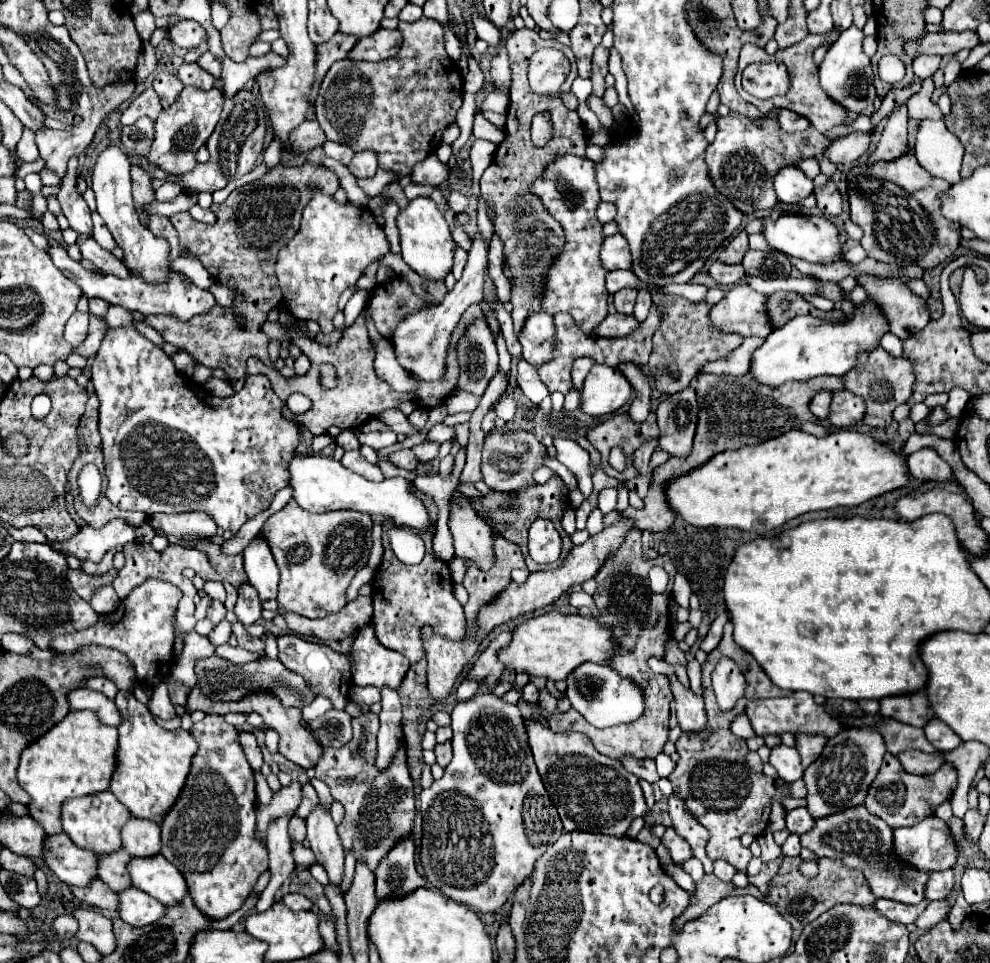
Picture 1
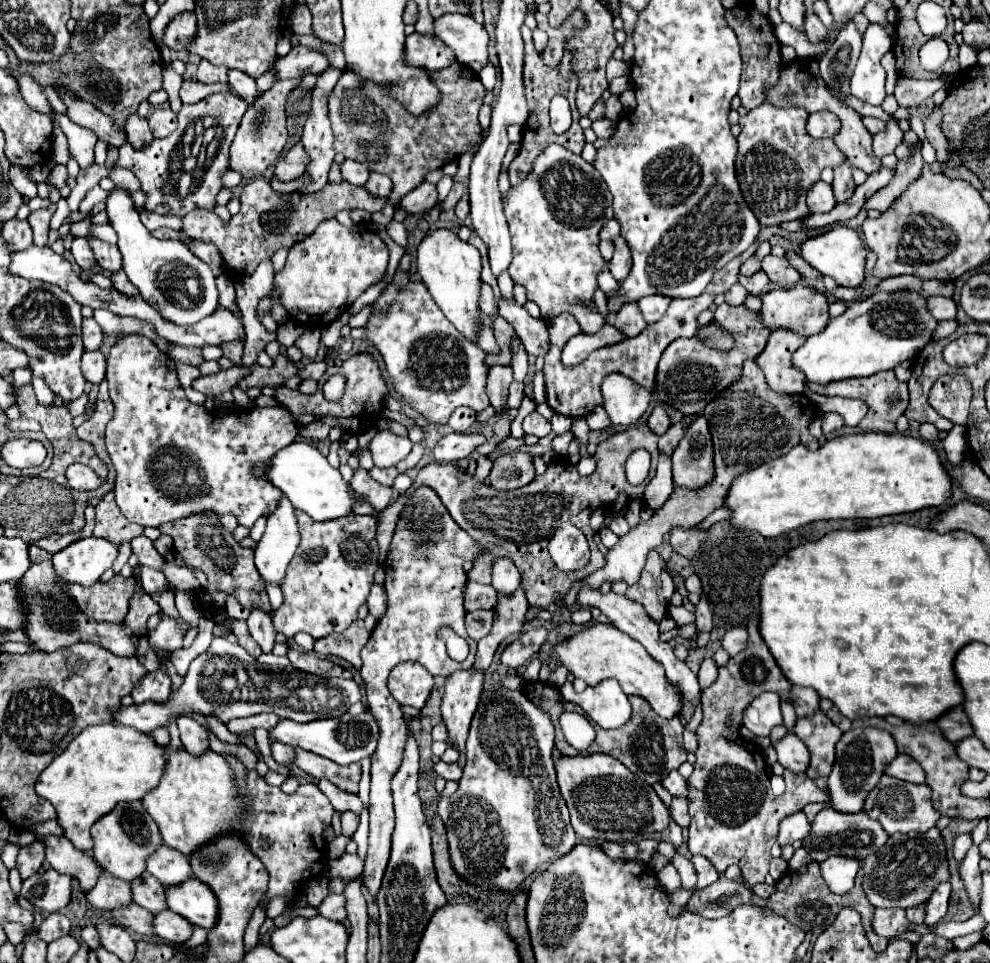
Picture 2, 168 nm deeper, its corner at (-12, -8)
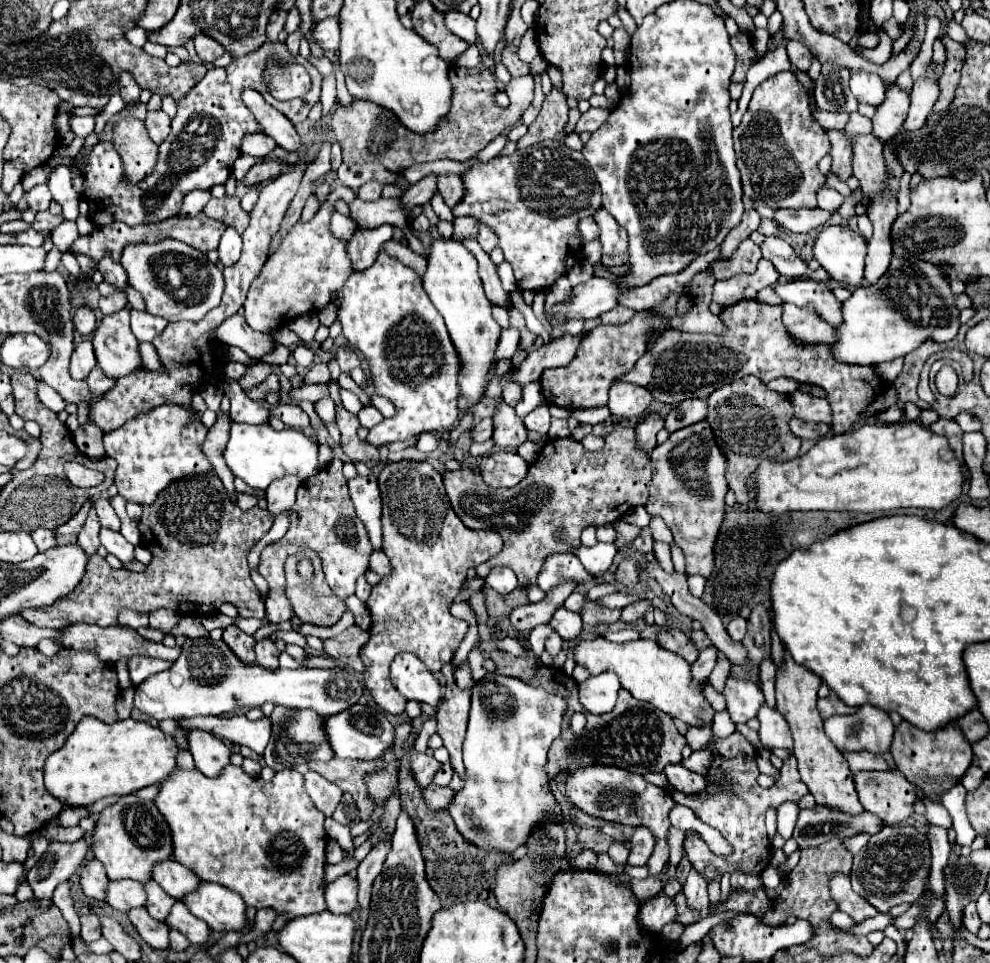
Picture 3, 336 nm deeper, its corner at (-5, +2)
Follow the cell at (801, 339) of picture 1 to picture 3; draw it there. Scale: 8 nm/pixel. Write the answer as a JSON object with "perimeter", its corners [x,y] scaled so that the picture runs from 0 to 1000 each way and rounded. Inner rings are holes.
{"perimeter":[[[902,268],[898,280],[890,287],[888,297],[866,299],[858,312],[852,314],[852,336],[847,343],[847,355],[841,357],[841,370],[856,378],[884,380],[888,376],[900,376],[916,370],[928,361],[934,353],[961,355],[969,341],[971,322],[965,316],[959,289],[928,268]]]}

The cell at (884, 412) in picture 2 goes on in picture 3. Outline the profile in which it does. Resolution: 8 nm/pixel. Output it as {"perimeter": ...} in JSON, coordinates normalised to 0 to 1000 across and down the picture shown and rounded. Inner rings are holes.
{"perimeter":[[[748,312],[740,318],[730,320],[728,332],[734,339],[734,345],[724,349],[724,347],[692,347],[686,343],[674,343],[666,349],[666,353],[656,361],[645,376],[629,388],[629,393],[621,393],[621,397],[635,397],[654,403],[662,415],[670,420],[686,420],[694,413],[716,413],[718,407],[722,407],[726,401],[738,399],[744,393],[751,393],[755,388],[765,390],[771,397],[783,395],[787,390],[801,393],[809,399],[823,399],[829,401],[835,407],[835,415],[841,428],[841,449],[856,449],[860,442],[868,436],[868,428],[876,424],[886,411],[892,407],[892,399],[884,390],[882,380],[864,380],[864,378],[854,378],[854,376],[843,376],[837,366],[837,357],[817,357],[803,355],[799,347],[795,347],[795,341],[791,341],[789,332],[789,318],[779,318],[773,314],[765,312]]]}

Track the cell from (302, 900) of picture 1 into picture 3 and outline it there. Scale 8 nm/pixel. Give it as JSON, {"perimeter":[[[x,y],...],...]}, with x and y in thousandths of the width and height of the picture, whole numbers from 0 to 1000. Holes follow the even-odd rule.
{"perimeter":[[[346,908],[328,922],[328,937],[336,949],[355,949],[361,943],[361,912]]]}

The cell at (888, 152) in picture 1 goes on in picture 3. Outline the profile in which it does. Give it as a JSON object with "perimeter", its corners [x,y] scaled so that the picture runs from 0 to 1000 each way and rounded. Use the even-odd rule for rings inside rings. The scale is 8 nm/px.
{"perimeter":[[[829,216],[823,218],[781,218],[781,228],[797,241],[817,241],[837,228],[839,220]]]}

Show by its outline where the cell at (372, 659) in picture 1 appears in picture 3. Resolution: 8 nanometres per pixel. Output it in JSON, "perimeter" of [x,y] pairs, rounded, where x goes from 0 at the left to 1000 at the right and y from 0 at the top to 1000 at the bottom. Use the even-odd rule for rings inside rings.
{"perimeter":[[[413,677],[401,679],[395,687],[395,706],[399,714],[413,727],[441,733],[445,727],[443,706],[429,694],[429,690]]]}

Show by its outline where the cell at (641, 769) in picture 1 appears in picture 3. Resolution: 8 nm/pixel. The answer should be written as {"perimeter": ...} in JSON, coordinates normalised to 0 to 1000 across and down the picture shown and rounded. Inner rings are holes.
{"perimeter":[[[678,793],[672,798],[672,806],[676,810],[676,814],[692,825],[706,825],[710,822],[710,816],[714,816],[714,810],[694,798],[690,798],[688,793]]]}

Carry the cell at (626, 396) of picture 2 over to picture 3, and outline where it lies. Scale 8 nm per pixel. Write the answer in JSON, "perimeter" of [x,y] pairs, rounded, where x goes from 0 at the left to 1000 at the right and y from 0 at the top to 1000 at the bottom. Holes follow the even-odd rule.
{"perimeter":[[[625,397],[617,401],[613,422],[619,432],[639,434],[639,432],[647,432],[658,417],[660,417],[660,411],[656,409],[654,403]]]}

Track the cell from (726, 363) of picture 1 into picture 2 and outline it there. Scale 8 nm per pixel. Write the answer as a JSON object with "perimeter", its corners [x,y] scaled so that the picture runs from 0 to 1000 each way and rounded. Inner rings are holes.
{"perimeter":[[[786,343],[778,347],[770,370],[764,372],[764,378],[770,382],[776,401],[788,409],[810,409],[810,388],[800,382],[798,370],[812,355],[810,349],[800,347],[798,343]]]}

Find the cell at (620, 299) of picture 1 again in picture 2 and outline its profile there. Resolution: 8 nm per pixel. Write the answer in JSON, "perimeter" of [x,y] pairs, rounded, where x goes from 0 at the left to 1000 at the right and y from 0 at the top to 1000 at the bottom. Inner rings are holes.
{"perimeter":[[[630,316],[622,328],[620,339],[632,349],[644,349],[653,341],[653,332],[648,330],[648,324],[644,324],[644,316]]]}

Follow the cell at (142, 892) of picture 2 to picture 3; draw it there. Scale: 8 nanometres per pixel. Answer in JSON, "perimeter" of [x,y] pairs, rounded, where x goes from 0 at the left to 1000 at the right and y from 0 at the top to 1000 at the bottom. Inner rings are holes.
{"perimeter":[[[151,914],[146,918],[146,926],[148,926],[148,947],[153,947],[153,953],[167,957],[169,947],[173,947],[177,935],[173,935],[173,930],[167,928],[165,922],[157,918],[157,914]]]}

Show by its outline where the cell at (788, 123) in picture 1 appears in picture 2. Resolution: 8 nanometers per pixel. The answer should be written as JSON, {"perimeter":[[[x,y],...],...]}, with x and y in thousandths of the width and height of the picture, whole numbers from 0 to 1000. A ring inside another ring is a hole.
{"perimeter":[[[835,114],[826,116],[826,118],[818,118],[816,127],[814,127],[814,137],[820,143],[840,143],[846,135],[846,123],[842,123],[842,118],[838,118]]]}

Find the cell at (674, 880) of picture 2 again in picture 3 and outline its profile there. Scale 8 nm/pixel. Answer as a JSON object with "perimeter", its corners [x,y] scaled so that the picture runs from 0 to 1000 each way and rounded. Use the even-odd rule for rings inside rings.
{"perimeter":[[[621,795],[587,798],[573,806],[571,820],[573,820],[573,829],[583,839],[587,839],[589,843],[597,847],[603,847],[615,854],[625,854],[629,858],[654,858],[662,868],[662,879],[654,895],[656,910],[668,908],[668,903],[676,895],[676,876],[674,876],[674,866],[678,860],[676,843],[682,837],[682,831],[678,829],[676,822],[652,812],[652,808],[645,804],[637,804]]]}

